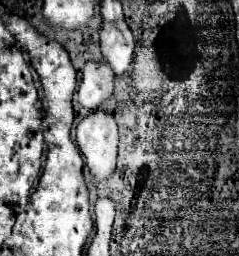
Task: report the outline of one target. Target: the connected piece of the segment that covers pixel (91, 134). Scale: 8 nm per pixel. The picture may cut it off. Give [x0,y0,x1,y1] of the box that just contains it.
[76,110,118,178]

